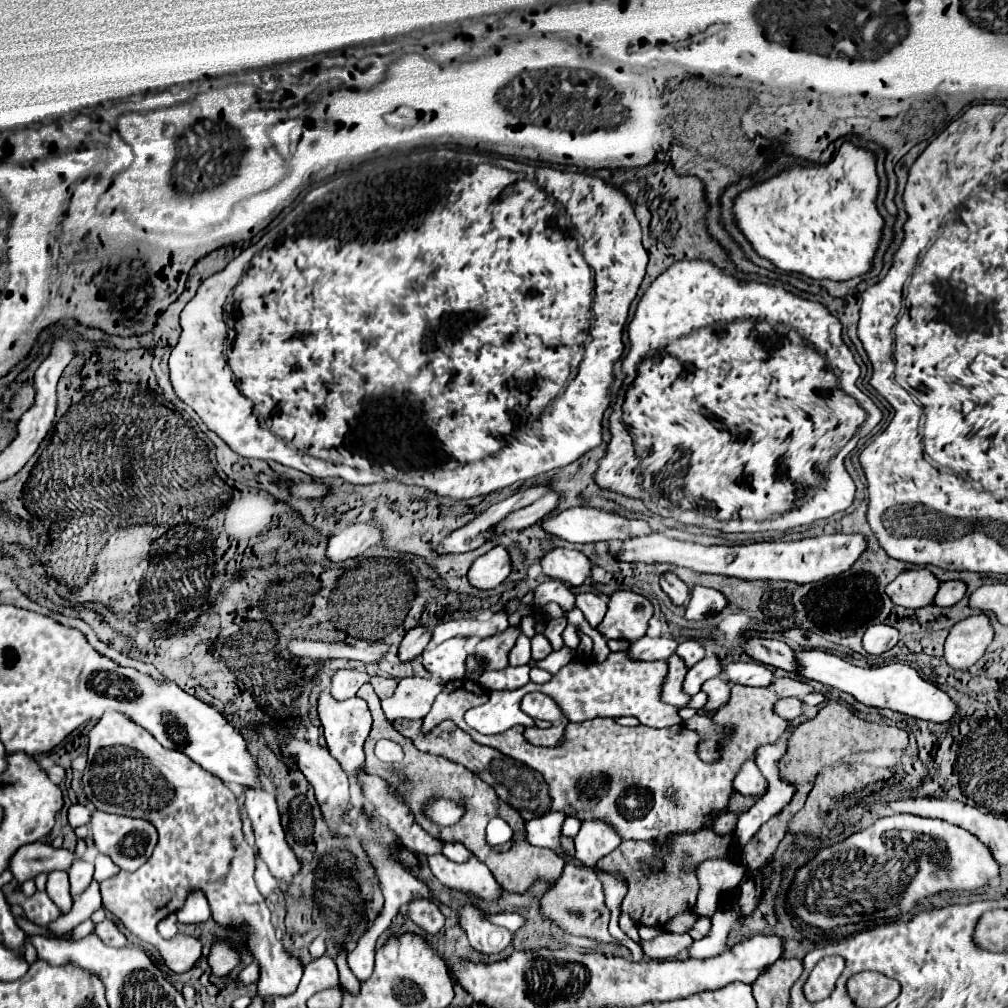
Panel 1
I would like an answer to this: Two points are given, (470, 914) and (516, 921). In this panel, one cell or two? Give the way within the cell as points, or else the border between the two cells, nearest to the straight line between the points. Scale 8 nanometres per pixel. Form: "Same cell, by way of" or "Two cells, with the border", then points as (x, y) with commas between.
Two cells, with the border (485, 915), (485, 918), (488, 919), (488, 921), (491, 921), (493, 924), (496, 924), (497, 926), (502, 926), (503, 928), (510, 930), (513, 934)

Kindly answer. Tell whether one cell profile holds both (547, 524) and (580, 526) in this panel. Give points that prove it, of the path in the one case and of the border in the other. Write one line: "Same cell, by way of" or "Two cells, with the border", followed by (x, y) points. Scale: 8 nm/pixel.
Same cell, by way of (564, 528)

